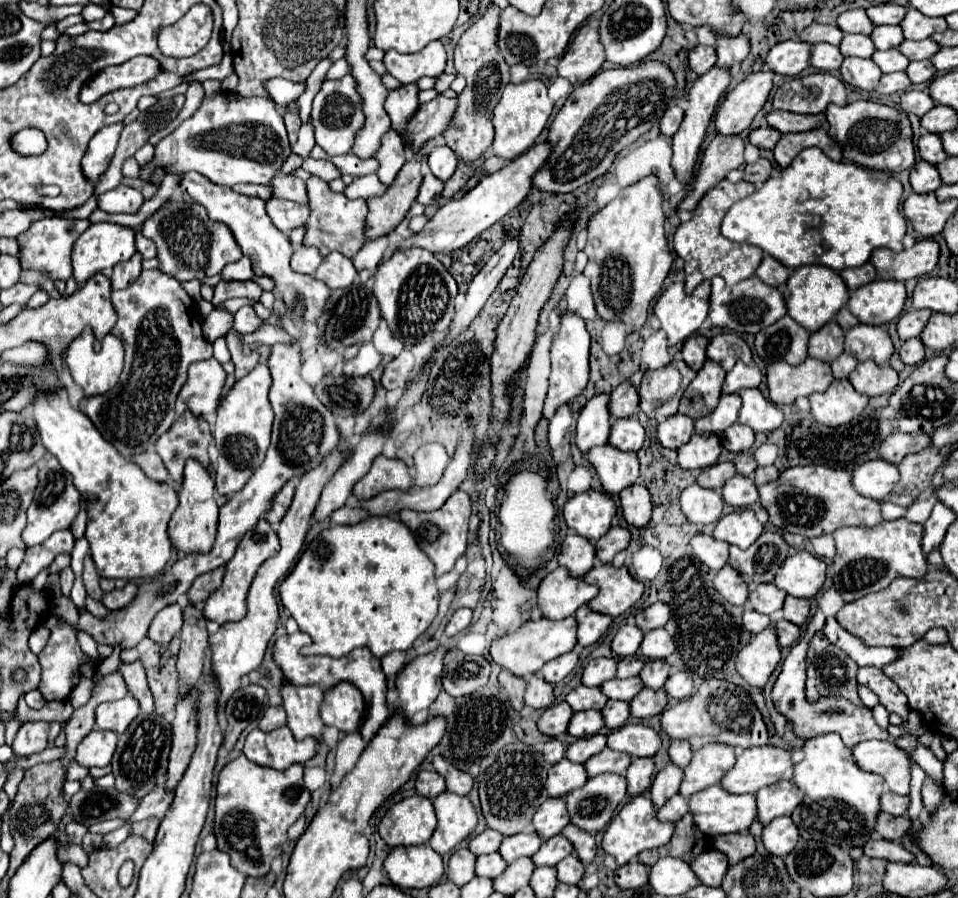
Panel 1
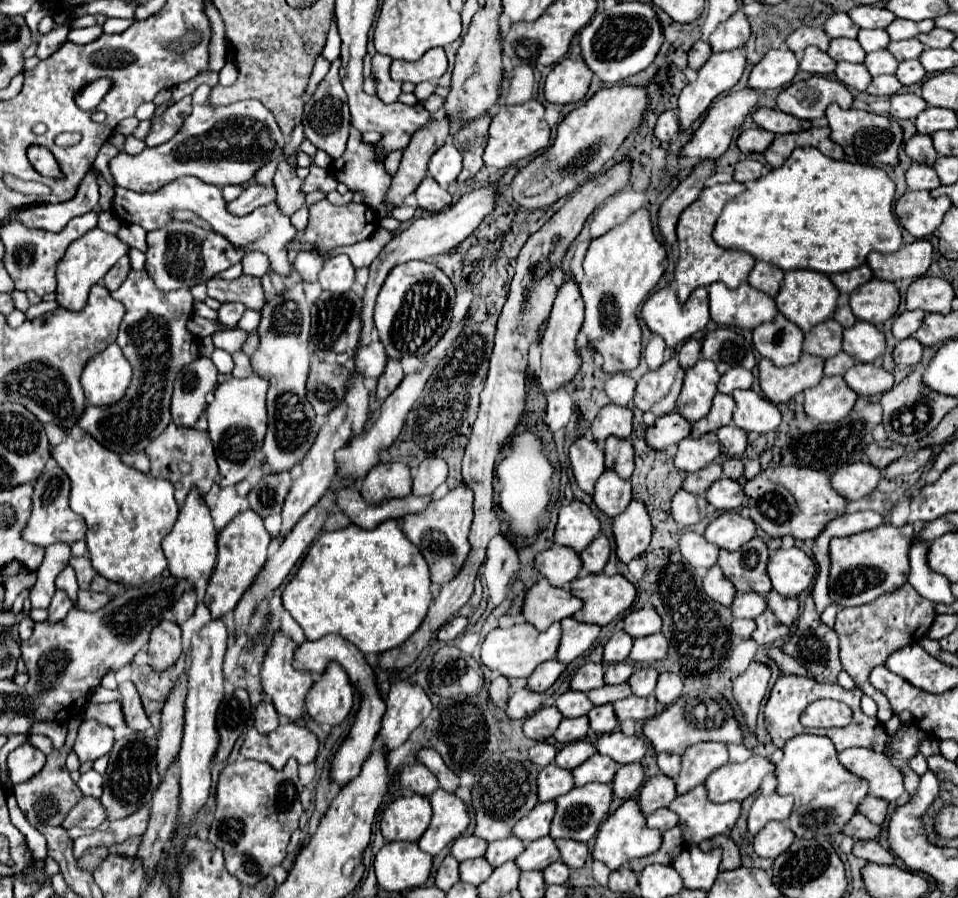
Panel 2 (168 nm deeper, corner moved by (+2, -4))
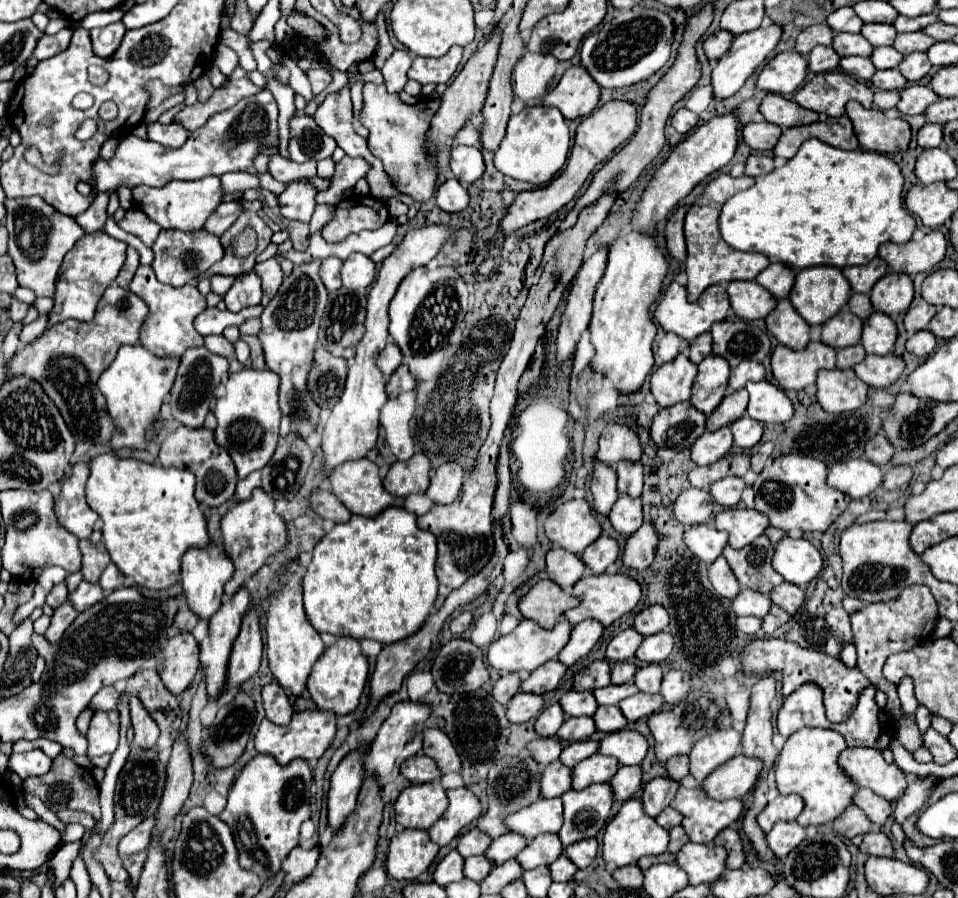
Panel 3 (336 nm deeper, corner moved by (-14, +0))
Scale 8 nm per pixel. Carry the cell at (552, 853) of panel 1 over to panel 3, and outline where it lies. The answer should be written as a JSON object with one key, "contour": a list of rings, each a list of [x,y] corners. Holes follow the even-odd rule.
{"contour":[[[544,833],[540,837],[534,837],[516,857],[522,869],[534,869],[540,865],[550,865],[562,855],[562,843],[558,835]]]}

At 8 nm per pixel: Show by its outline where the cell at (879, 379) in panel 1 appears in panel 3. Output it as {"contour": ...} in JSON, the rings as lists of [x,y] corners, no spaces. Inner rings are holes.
{"contour":[[[888,353],[884,357],[866,355],[862,363],[854,365],[854,371],[866,385],[880,389],[892,385],[904,373],[904,361],[894,353]]]}

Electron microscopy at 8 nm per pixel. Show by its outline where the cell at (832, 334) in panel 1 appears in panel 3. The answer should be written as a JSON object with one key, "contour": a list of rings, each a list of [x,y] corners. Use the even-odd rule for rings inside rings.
{"contour":[[[844,309],[824,323],[822,343],[834,349],[844,349],[860,343],[860,335],[862,335],[862,319]]]}

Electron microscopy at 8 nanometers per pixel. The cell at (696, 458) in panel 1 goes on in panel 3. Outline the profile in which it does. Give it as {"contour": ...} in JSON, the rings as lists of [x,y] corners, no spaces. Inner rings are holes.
{"contour":[[[722,427],[718,431],[706,431],[692,447],[692,461],[696,465],[712,465],[716,459],[726,457],[732,449],[732,431]]]}

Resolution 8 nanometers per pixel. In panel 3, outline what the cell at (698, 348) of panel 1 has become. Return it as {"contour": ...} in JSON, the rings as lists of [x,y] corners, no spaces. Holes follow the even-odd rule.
{"contour":[[[702,333],[700,337],[696,337],[696,341],[690,343],[690,359],[698,365],[704,357],[708,357],[712,353],[712,335],[710,333]]]}

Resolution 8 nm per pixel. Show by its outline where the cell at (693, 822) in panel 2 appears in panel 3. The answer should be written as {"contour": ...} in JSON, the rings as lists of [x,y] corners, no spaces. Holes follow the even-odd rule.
{"contour":[[[680,787],[670,805],[672,809],[678,809],[684,815],[682,827],[694,843],[712,843],[712,839],[722,829],[734,825],[742,813],[740,799],[714,801],[704,795],[706,793],[700,787]]]}

